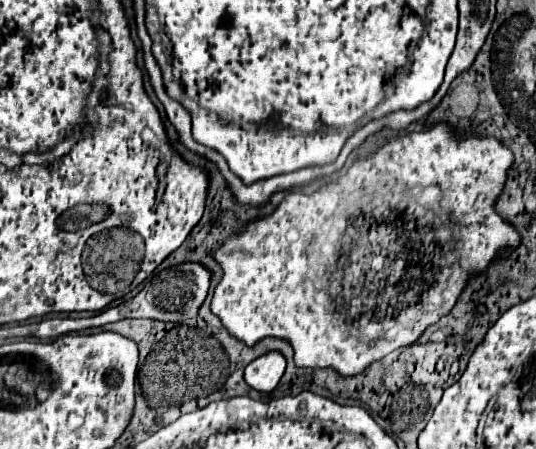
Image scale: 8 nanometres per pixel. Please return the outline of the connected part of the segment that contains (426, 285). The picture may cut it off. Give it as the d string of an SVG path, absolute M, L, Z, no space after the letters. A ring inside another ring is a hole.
M439 123L429 131L409 133L405 137L393 139L371 156L364 158L361 155L356 156L345 171L341 171L345 167L344 165L337 173L329 177L315 179L313 183L309 183L305 187L280 191L284 192L286 196L281 201L281 205L275 209L275 213L271 213L269 217L261 217L261 219L253 221L243 235L231 237L221 249L217 249L213 253L213 257L223 267L223 279L215 287L211 311L223 321L223 325L229 329L231 335L241 339L249 347L255 345L259 339L269 337L269 335L279 337L279 339L287 339L295 349L297 367L313 367L313 369L315 367L333 367L341 375L357 375L369 363L385 357L387 353L415 343L417 337L425 331L425 327L437 323L443 315L447 315L453 309L459 293L463 291L463 285L467 283L467 277L473 273L485 271L485 267L491 263L491 259L501 255L501 251L505 255L509 249L517 247L517 243L519 243L517 231L503 220L494 209L495 197L503 189L503 183L507 179L507 169L511 167L511 163L513 163L513 153L507 147L503 147L497 139L493 139L493 137L485 137L485 139L467 137L465 141L457 141L451 127ZM431 185L437 185L437 193L439 193L437 199L435 199ZM349 229L361 229L361 233L349 231Z

